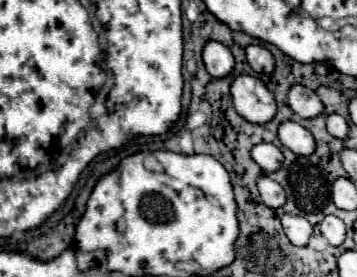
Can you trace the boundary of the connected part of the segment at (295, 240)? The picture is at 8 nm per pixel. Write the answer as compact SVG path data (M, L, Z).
M283 214L281 224L283 224L283 230L285 230L289 242L295 244L295 246L305 246L309 236L311 236L311 232L313 232L313 226L303 216Z

